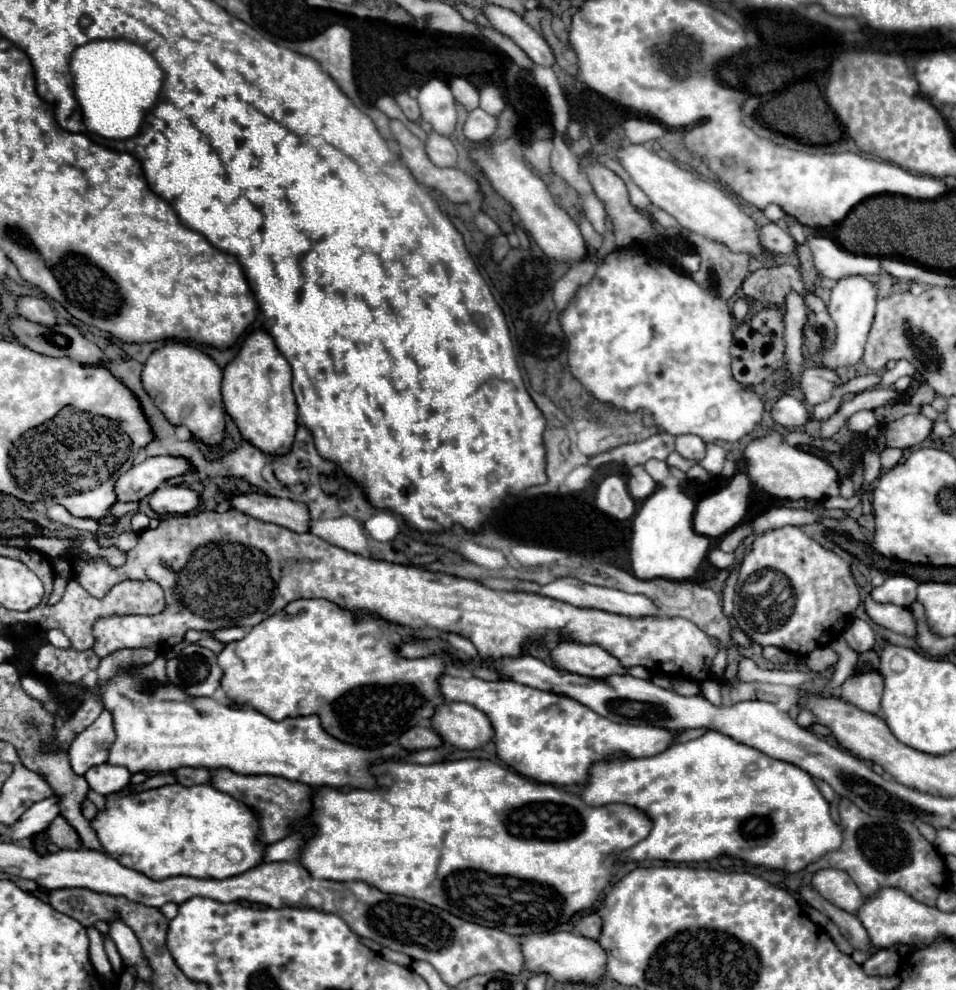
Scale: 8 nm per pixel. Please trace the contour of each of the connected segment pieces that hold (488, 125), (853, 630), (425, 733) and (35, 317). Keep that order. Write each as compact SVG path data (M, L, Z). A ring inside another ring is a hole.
M476 108L476 110L472 110L472 112L468 114L462 132L464 132L464 136L466 136L470 142L484 142L484 140L488 140L488 138L494 134L496 122L498 122L498 120L496 120L494 116L486 114L482 108Z
M852 620L852 624L844 630L844 640L854 652L862 654L866 650L872 650L872 646L874 646L874 632L864 620Z
M414 726L410 730L406 730L400 736L400 746L404 750L428 750L428 748L440 748L442 746L442 738L440 734L436 734L432 728L422 728L422 726Z
M20 296L16 300L16 308L18 308L18 314L28 318L30 322L36 322L42 326L54 326L56 324L56 312L52 310L52 306L44 298Z

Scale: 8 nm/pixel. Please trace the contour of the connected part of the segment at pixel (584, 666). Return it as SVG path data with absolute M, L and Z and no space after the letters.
M560 640L550 648L550 658L558 668L574 674L590 676L590 678L624 674L624 668L620 666L620 662L596 644Z

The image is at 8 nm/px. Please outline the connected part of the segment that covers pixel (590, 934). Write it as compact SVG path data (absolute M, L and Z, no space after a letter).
M588 912L588 914L584 914L584 916L576 922L574 932L580 934L580 936L586 936L586 938L596 940L596 938L600 936L600 928L602 928L600 916L598 916L596 912Z

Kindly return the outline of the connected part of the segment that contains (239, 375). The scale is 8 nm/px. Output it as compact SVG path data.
M254 330L248 334L234 360L228 362L222 378L222 400L226 412L236 420L240 434L252 446L266 454L286 454L290 450L298 426L292 370L268 332Z

